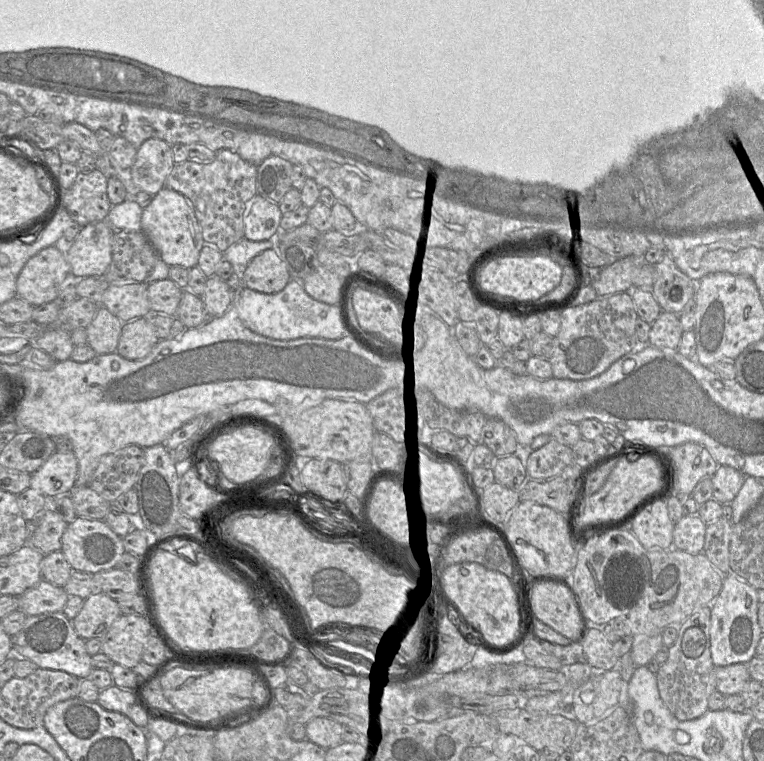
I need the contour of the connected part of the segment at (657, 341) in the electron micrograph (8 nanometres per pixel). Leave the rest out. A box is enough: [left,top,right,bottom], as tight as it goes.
[648,312,683,349]

